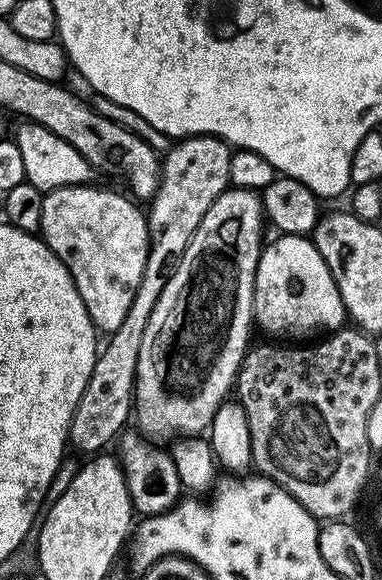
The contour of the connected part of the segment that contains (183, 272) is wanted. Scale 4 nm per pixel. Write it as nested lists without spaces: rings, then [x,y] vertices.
[[[231,187],[225,193],[219,195],[216,203],[212,207],[208,207],[208,211],[204,215],[200,227],[196,227],[192,239],[188,243],[188,247],[176,267],[176,271],[168,279],[168,287],[164,287],[164,291],[160,291],[160,299],[156,299],[156,307],[152,307],[152,315],[148,319],[148,327],[144,327],[144,343],[140,343],[140,359],[136,363],[132,413],[136,421],[138,417],[139,426],[137,425],[137,428],[143,434],[153,438],[155,442],[162,443],[160,441],[165,439],[166,433],[175,433],[173,436],[178,439],[205,434],[210,428],[216,411],[222,406],[222,402],[227,400],[229,393],[226,392],[229,389],[231,392],[235,388],[238,371],[242,367],[242,361],[246,358],[247,348],[251,344],[250,329],[252,330],[252,322],[254,320],[254,280],[256,279],[258,257],[262,254],[264,248],[262,221],[264,225],[262,199],[255,190],[235,189]]]

